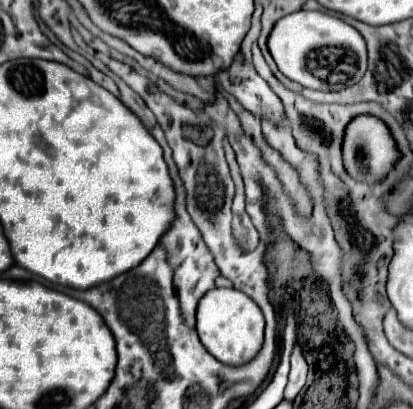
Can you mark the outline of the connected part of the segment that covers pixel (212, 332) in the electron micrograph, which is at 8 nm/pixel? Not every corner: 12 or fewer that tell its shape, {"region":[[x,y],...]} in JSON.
{"region":[[212,289],[196,313],[202,345],[224,365],[252,361],[264,315],[236,289]]}

